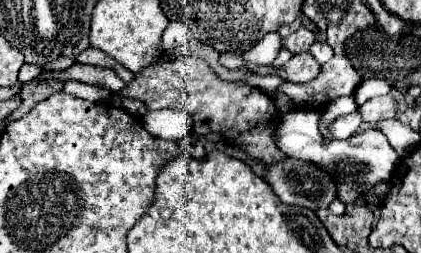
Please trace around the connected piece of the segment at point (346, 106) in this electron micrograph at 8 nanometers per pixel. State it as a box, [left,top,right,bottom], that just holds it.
[319,97,357,143]

